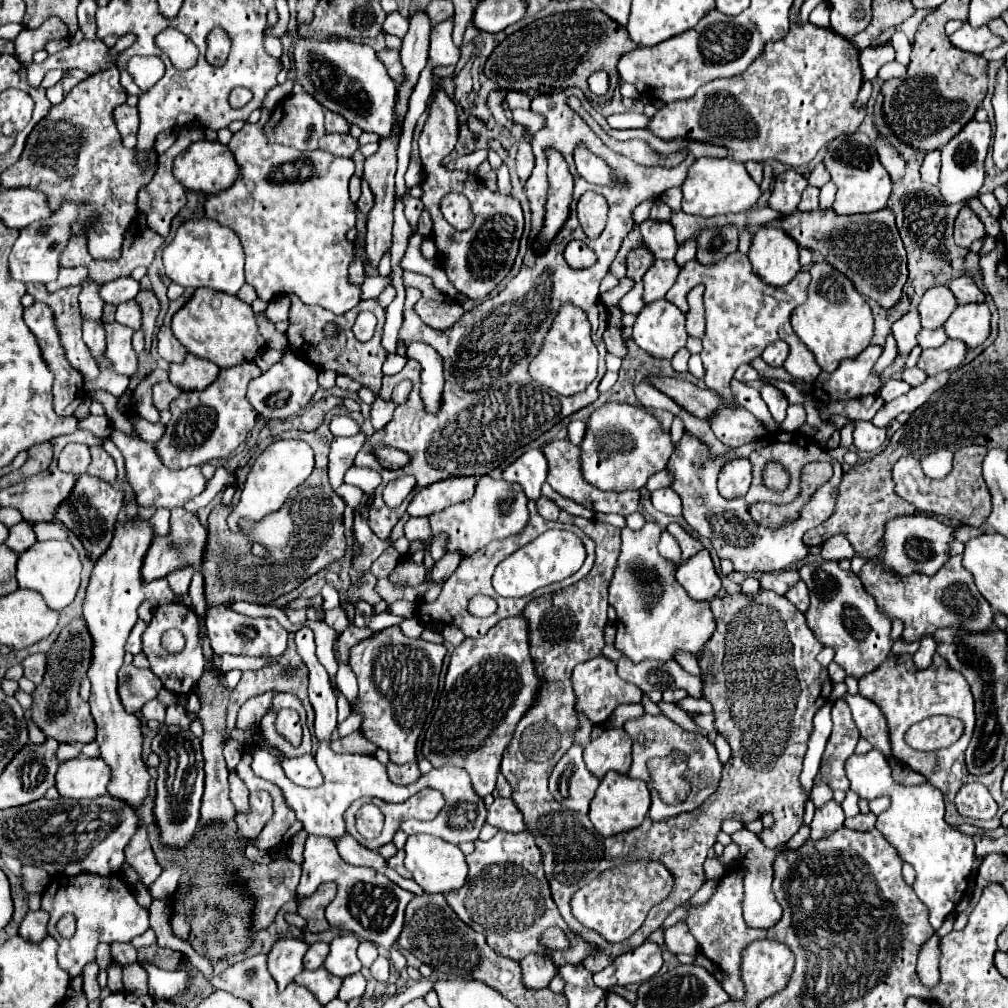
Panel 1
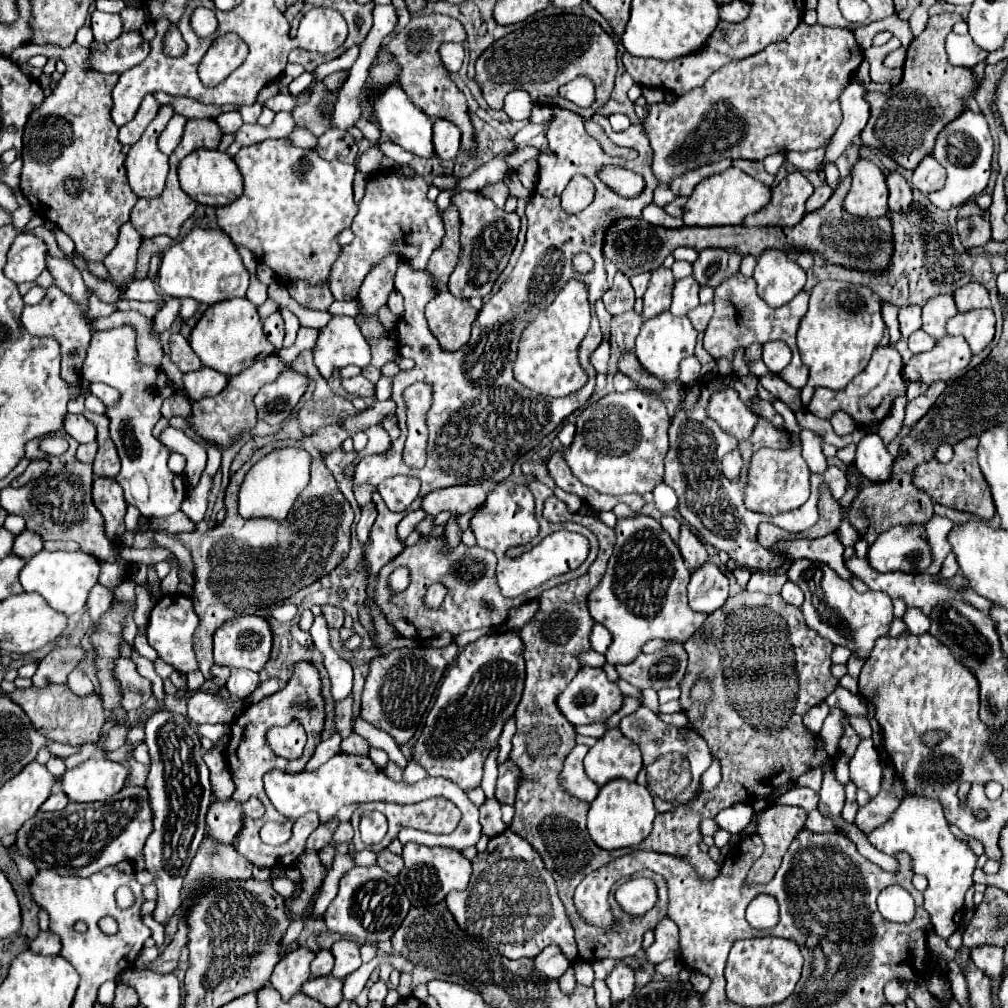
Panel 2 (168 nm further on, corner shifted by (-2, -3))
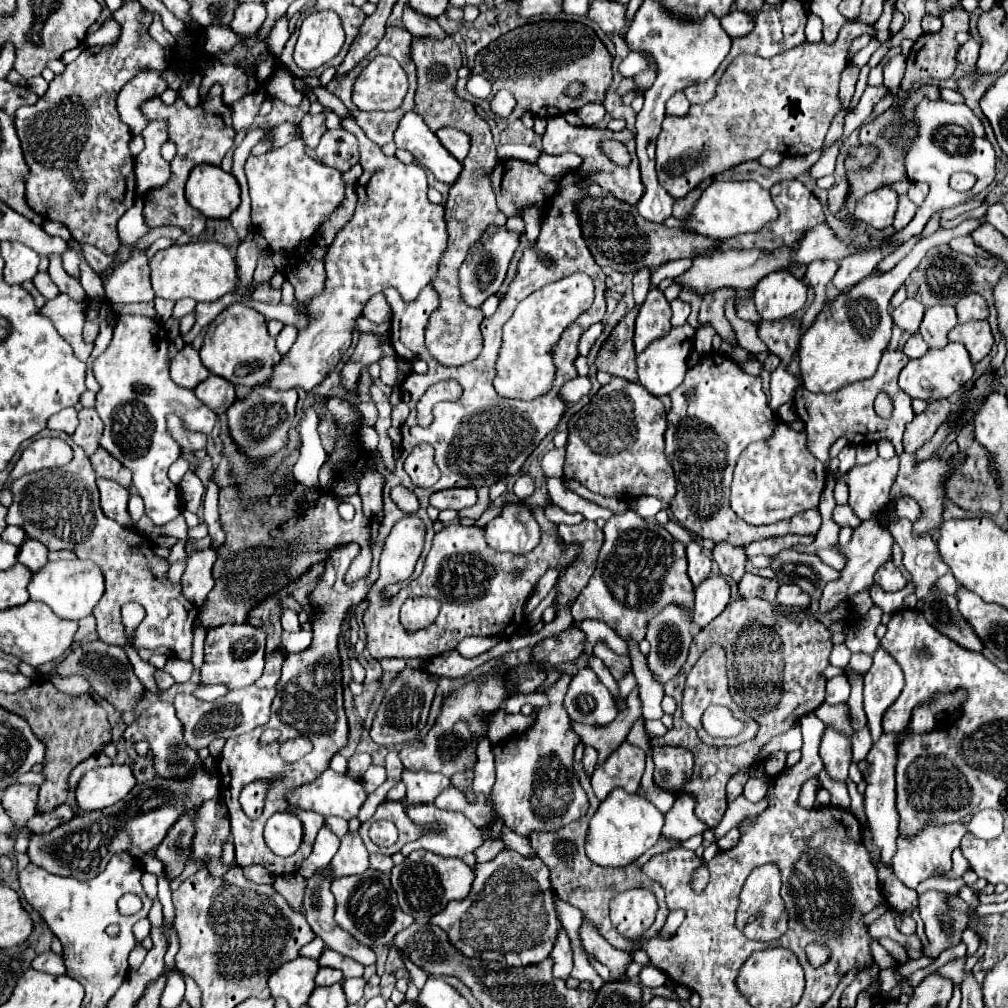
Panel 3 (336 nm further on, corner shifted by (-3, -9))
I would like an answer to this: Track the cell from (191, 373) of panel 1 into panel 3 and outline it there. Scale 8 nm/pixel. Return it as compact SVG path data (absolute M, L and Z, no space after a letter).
M213 373L205 381L201 381L193 389L193 393L197 395L199 401L203 401L217 415L223 415L237 399L235 387L227 379L213 375Z

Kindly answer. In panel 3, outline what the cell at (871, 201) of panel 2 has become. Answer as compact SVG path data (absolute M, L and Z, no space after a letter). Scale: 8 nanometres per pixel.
M879 187L857 201L855 217L867 225L885 229L893 223L895 209L897 209L897 193L891 187Z

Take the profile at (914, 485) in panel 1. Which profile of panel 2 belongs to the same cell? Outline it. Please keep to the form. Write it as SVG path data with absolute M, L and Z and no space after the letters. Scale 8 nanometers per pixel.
M966 437L964 441L958 441L954 445L954 457L948 463L938 463L934 459L930 463L918 465L914 473L914 485L924 489L936 503L948 505L958 511L974 513L976 517L990 521L996 515L996 507L992 501L990 485L984 481L984 475L976 461L976 445L978 445L978 437Z

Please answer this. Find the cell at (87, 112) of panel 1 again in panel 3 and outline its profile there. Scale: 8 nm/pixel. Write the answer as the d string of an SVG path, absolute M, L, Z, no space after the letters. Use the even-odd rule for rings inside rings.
M125 1L121 9L113 13L117 21L123 25L121 39L113 45L91 47L85 49L73 63L67 65L63 75L57 75L49 89L35 105L17 109L17 135L21 141L21 149L25 161L29 165L29 175L25 177L27 185L27 205L41 215L43 219L57 221L71 231L71 237L93 245L107 255L113 255L119 249L117 221L135 201L135 173L133 173L133 155L129 153L131 131L119 121L115 99L117 91L137 75L137 71L149 69L167 69L167 49L163 49L157 41L147 35L147 27L151 25L151 13L141 13L139 1ZM75 171L81 171L81 177L75 179Z

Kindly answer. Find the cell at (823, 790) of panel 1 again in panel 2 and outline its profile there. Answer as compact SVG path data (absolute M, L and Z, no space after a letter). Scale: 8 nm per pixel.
M816 767L816 769L810 769L806 775L802 773L796 781L794 781L798 787L810 787L814 791L820 791L820 785L822 785L822 769Z

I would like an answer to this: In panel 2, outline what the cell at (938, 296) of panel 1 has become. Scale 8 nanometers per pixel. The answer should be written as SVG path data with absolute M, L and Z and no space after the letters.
M952 295L932 297L922 307L922 329L934 339L942 339L946 335L946 321L954 315L956 315L956 305Z

